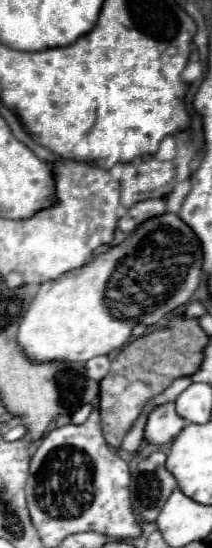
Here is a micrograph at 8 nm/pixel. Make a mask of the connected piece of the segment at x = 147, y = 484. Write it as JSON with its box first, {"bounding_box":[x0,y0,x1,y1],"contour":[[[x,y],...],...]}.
{"bounding_box":[131,451,175,523],"contour":[[[161,451],[151,453],[131,475],[133,511],[143,523],[155,523],[175,487],[175,477],[165,469],[165,455]]]}

